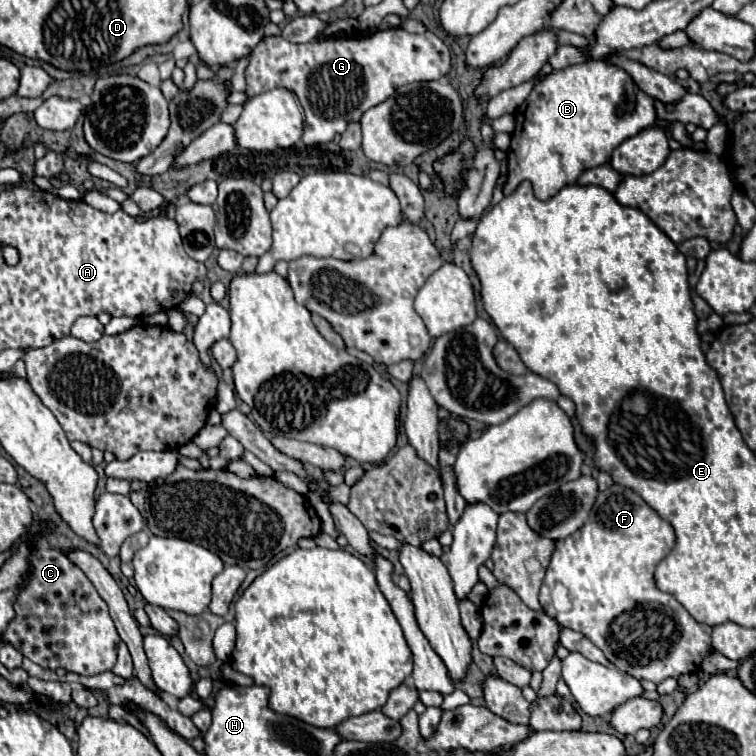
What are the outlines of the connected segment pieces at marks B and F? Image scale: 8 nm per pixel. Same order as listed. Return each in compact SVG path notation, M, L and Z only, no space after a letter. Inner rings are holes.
M602 59L602 61L586 61L586 63L580 63L580 65L570 65L570 67L566 67L566 69L560 69L560 71L554 69L550 75L546 75L542 81L538 81L538 83L534 85L534 89L532 89L532 93L528 95L528 99L516 109L514 119L516 119L516 129L514 129L514 133L512 133L512 145L510 145L508 153L506 153L506 155L508 155L508 179L506 179L506 183L504 183L504 195L510 195L522 181L530 181L534 189L544 189L544 199L540 199L540 201L548 201L548 199L554 197L562 187L574 185L576 179L578 179L578 175L580 175L582 171L592 169L592 167L606 165L606 163L610 161L610 153L612 153L624 139L634 137L634 135L638 135L642 129L652 127L654 121L656 121L656 107L654 107L654 97L650 97L648 93L644 93L644 91L634 83L634 79L632 79L622 67L614 65L612 61Z
M622 485L608 487L606 491L598 493L588 523L574 535L556 541L556 551L546 569L546 577L540 589L540 603L544 607L544 613L556 617L560 625L586 635L606 655L610 663L636 679L660 683L666 677L676 679L684 673L696 673L702 659L712 653L712 627L698 623L686 609L682 609L682 605L672 595L658 591L658 587L654 585L654 569L658 561L672 551L672 547L674 529L670 523L660 519L658 513L654 513L634 491ZM554 583L562 583L570 591L572 609L568 613L558 613L550 601L550 591ZM642 603L662 603L662 613L628 613Z

